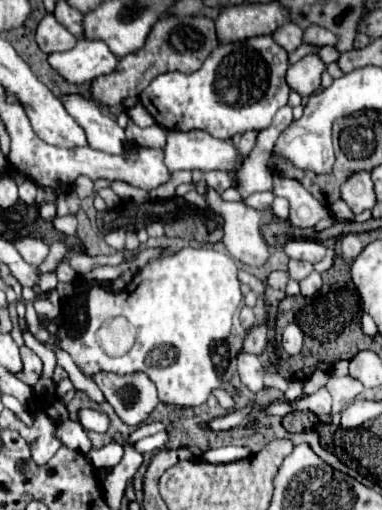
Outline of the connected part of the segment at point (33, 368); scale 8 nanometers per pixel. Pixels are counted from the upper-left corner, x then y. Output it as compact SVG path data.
M27 346L21 348L21 358L23 358L23 372L17 374L19 380L23 380L25 384L33 386L37 382L37 378L41 376L41 370L43 370L43 364L39 360L39 356L35 352L31 352Z

